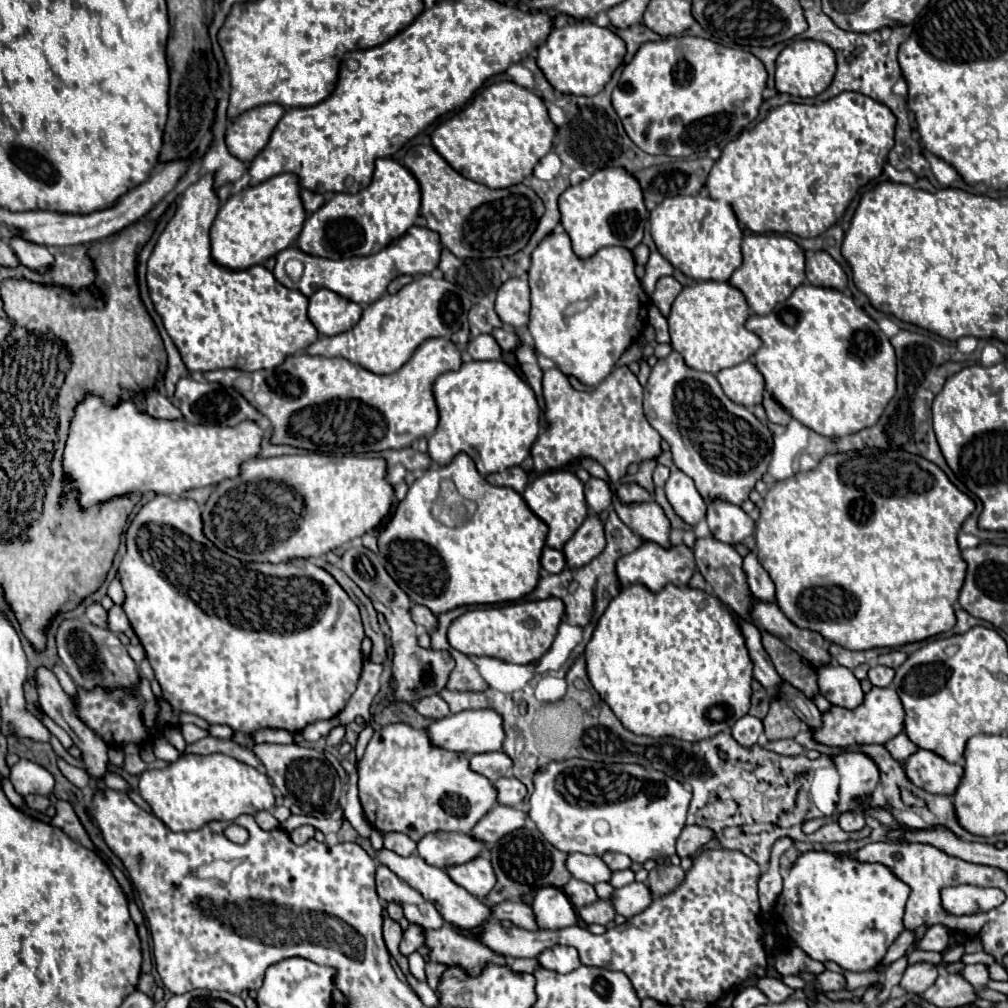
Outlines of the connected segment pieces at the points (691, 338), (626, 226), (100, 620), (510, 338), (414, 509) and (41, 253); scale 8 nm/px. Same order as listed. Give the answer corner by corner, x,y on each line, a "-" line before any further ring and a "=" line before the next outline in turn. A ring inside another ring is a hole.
700,281
692,287
684,287
672,303
668,317
672,349
678,351
686,365
696,371
718,373
726,367
734,367
750,359
760,347
760,337
744,327
748,317
750,307
744,293
730,283
=
624,167
598,169
590,179
566,189
560,195
562,225
572,239
572,249
578,257
592,257
598,249
610,245
622,245
634,249
642,243
644,227
648,221
648,209
636,177
=
92,603
86,607
86,619
94,625
100,625
100,627
106,627
106,611
100,603
=
512,327
496,329
496,331
492,331
492,335
494,335
494,339
498,341
498,345
502,347
502,351
516,351
516,349
522,345
518,333
516,333
=
460,453
450,465
440,469
428,469
420,479
410,485
406,499
400,501
394,517
378,535
378,547
388,575
400,585
400,589
412,599
412,603
426,605
434,615
440,615
462,605
496,605
506,601
518,601
524,595
532,593
536,589
536,583
540,581
540,555
546,545
546,535
548,525
530,511
520,493
510,487
490,485
476,471
474,461
466,453
-
440,479
452,479
462,497
476,501
478,509
466,525
450,529
432,517
430,511
434,501
438,499
=
20,237
10,239
10,245
12,245
14,253
18,255
20,263
24,263
28,269
32,269
36,273
48,273
52,269
54,255
44,245
36,245
36,243
24,241

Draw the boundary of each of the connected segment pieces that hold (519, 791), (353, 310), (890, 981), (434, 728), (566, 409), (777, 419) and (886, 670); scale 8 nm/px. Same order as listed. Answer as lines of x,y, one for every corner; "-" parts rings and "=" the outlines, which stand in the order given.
502,777
494,781
494,787
498,791
498,803
504,803
504,805
520,805
528,793
526,785
516,777
510,777
510,779
=
318,289
310,297
308,317
322,335
338,335
352,329
362,315
362,307
336,295
330,289
=
904,955
904,957
900,957
896,963
892,963
892,965
886,969
886,973
884,973
883,976
883,989
878,995
879,1004
889,999
890,989
902,979
902,973
904,973
906,965
908,965
908,957
=
468,709
462,713
454,713
446,719
434,721
428,727
430,739
434,745
446,749
446,751
456,751
456,753
466,753
466,755
476,755
476,753
488,753
488,751
502,751
504,745
504,719
500,713
492,709
=
626,365
616,367
598,387
590,391
574,389
568,377
556,367
544,371
542,385
550,427
532,447
534,471
544,473
560,469
576,457
592,457
604,465
610,481
618,483
618,479
626,475
630,463
656,459
662,453
660,435
642,413
642,385
=
770,395
764,397
764,409
766,409
768,419
770,419
772,423
778,423
778,425
784,425
784,427
786,427
786,425
792,421
792,417
790,417
=
874,665
874,667
868,671
868,679
870,679
872,685
876,685
876,687
890,687
894,675
896,675
896,671
894,671
892,667
880,667
880,665

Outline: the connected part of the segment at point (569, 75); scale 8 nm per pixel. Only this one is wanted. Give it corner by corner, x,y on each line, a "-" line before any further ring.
582,21
566,25
562,29
552,29
546,43
538,47
536,63
556,91
570,95
596,95
612,79
616,67
622,65
626,55
626,43
606,27

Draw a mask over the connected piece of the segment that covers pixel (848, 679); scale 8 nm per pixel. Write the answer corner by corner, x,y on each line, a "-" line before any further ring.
838,663
818,667
820,693
838,707
856,709
864,701
864,691
854,673

